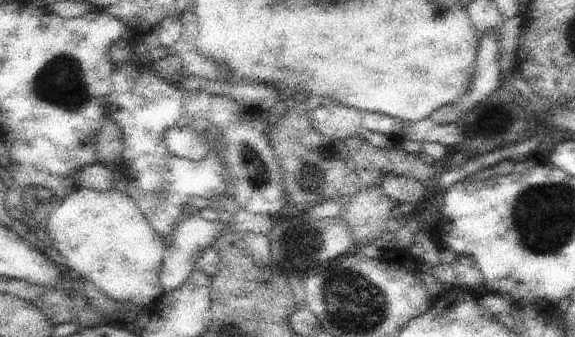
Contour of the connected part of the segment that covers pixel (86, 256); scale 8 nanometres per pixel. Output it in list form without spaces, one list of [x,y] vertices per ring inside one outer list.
[[[77,188],[66,195],[49,216],[46,231],[51,246],[66,260],[66,265],[77,277],[86,278],[120,306],[149,309],[162,295],[160,272],[168,252],[166,242],[146,220],[131,195],[112,189],[102,192]]]

